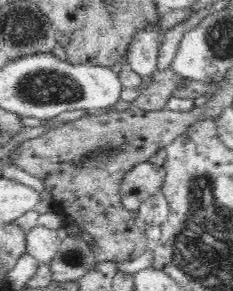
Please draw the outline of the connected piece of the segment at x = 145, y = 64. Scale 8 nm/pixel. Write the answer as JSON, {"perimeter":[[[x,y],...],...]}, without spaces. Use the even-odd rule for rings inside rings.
{"perimeter":[[[151,26],[134,37],[128,51],[127,65],[141,78],[151,77],[157,70],[159,49],[159,27]]]}

